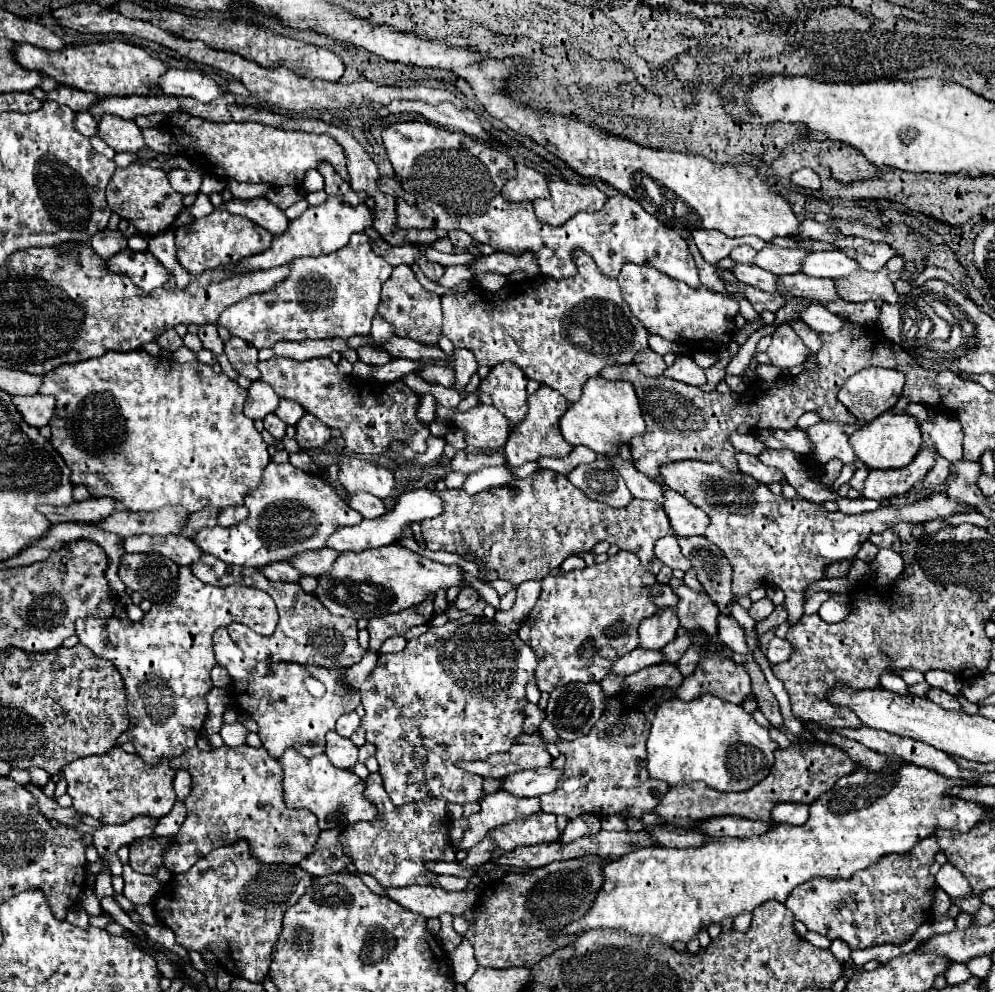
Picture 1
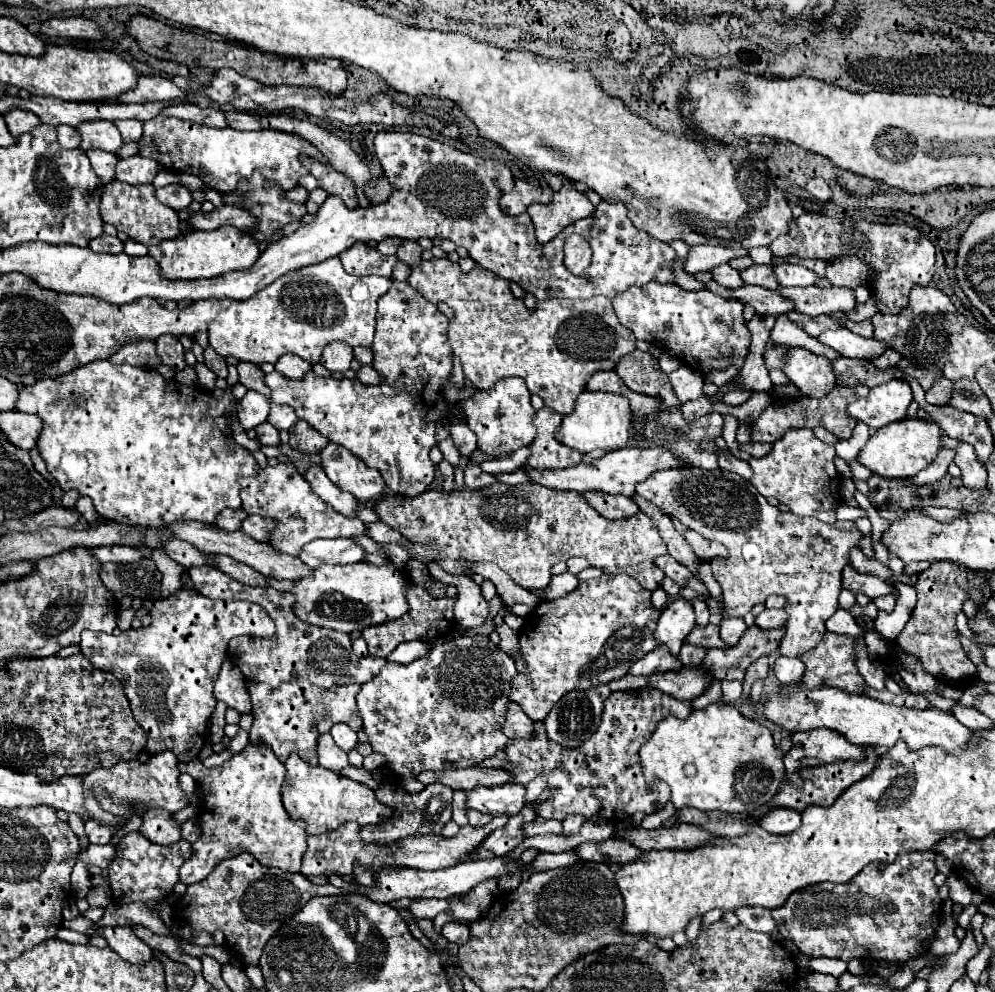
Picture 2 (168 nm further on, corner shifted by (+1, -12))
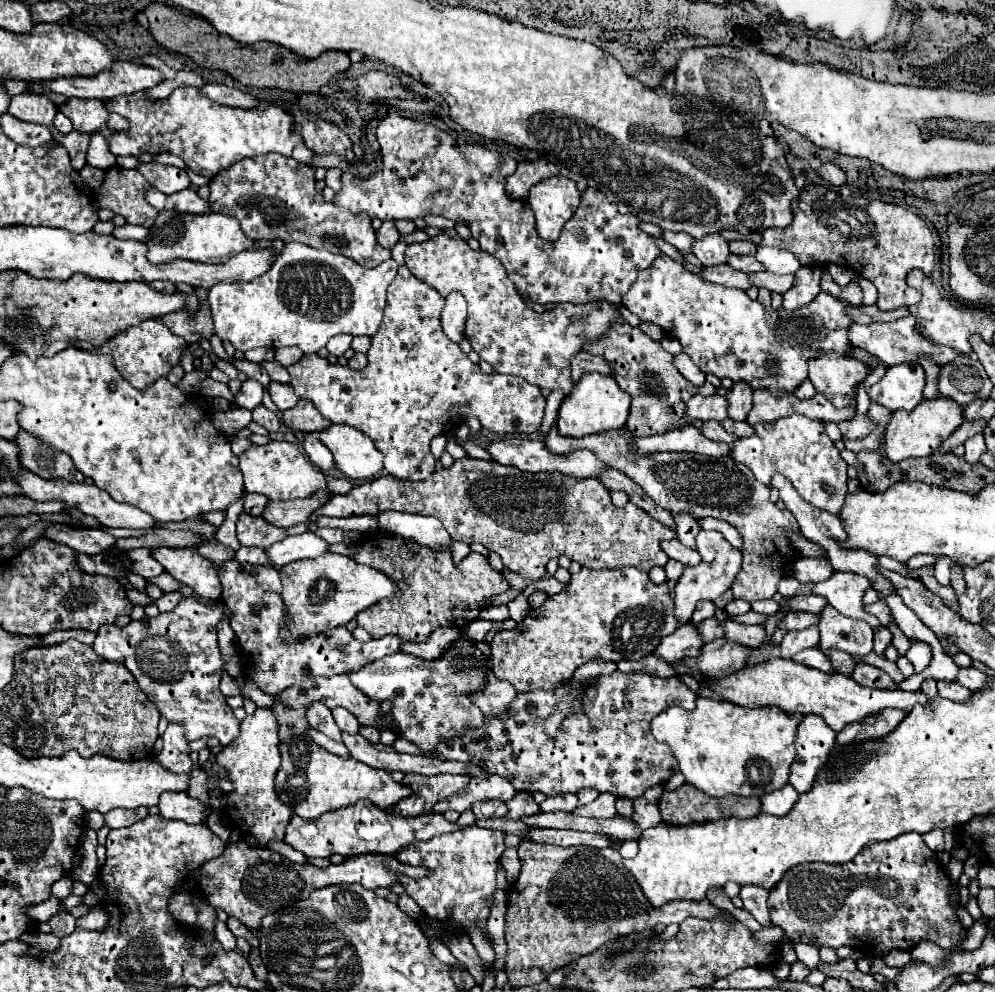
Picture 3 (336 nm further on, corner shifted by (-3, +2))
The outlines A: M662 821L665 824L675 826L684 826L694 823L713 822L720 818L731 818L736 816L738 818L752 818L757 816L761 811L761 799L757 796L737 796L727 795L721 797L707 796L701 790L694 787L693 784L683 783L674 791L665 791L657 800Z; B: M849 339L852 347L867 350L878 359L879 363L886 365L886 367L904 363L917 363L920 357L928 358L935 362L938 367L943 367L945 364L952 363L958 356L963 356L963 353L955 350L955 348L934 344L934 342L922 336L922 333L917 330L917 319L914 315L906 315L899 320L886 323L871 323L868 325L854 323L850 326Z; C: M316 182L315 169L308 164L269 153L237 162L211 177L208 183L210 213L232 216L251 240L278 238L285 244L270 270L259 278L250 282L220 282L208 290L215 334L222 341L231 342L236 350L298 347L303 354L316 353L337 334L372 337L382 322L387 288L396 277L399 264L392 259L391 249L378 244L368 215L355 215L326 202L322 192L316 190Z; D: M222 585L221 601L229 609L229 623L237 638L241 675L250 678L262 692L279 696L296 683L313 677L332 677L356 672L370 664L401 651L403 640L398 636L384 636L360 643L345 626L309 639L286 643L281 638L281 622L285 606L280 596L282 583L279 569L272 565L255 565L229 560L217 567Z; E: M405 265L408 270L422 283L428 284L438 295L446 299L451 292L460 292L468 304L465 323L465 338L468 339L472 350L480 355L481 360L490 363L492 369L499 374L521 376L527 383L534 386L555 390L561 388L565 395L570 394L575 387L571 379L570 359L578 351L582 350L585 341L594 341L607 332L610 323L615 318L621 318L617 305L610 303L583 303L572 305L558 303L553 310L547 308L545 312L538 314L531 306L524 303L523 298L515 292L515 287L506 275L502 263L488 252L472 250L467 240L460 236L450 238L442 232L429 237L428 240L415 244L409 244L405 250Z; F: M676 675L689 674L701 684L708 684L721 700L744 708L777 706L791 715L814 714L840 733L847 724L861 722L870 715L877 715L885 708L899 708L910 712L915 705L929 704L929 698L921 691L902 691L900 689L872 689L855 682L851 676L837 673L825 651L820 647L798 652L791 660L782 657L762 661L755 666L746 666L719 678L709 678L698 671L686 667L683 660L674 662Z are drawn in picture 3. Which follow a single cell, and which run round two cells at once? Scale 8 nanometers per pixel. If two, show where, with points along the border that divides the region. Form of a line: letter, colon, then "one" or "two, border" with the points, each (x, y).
A: one
B: one
C: two, border (285, 244), (297, 241), (323, 248), (346, 255), (365, 267), (374, 267), (390, 257)
D: one
E: one
F: two, border (791, 660), (793, 659), (803, 665), (808, 665), (828, 673), (836, 672)

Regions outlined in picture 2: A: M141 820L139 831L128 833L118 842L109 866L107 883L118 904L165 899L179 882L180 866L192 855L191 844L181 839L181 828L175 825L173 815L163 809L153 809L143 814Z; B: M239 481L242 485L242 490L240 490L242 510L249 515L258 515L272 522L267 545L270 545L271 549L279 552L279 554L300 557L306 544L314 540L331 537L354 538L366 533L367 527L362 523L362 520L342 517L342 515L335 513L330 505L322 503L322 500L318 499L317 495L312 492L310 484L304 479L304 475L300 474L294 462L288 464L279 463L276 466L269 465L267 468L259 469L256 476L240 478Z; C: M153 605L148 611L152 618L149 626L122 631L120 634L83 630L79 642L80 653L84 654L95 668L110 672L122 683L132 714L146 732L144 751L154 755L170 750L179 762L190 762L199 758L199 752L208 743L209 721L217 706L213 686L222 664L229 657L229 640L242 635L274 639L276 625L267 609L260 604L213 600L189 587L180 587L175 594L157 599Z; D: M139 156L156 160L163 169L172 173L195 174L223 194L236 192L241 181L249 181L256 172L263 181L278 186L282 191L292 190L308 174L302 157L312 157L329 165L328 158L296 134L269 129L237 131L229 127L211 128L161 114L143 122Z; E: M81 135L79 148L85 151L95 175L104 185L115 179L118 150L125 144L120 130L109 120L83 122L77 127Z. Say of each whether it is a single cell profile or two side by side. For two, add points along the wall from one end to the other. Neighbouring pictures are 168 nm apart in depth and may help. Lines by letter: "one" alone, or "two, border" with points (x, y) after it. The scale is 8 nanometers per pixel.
A: two, border (138, 832), (148, 840), (159, 844), (168, 845), (180, 839)
B: one
C: one
D: one
E: two, border (85, 151), (97, 148), (116, 154)

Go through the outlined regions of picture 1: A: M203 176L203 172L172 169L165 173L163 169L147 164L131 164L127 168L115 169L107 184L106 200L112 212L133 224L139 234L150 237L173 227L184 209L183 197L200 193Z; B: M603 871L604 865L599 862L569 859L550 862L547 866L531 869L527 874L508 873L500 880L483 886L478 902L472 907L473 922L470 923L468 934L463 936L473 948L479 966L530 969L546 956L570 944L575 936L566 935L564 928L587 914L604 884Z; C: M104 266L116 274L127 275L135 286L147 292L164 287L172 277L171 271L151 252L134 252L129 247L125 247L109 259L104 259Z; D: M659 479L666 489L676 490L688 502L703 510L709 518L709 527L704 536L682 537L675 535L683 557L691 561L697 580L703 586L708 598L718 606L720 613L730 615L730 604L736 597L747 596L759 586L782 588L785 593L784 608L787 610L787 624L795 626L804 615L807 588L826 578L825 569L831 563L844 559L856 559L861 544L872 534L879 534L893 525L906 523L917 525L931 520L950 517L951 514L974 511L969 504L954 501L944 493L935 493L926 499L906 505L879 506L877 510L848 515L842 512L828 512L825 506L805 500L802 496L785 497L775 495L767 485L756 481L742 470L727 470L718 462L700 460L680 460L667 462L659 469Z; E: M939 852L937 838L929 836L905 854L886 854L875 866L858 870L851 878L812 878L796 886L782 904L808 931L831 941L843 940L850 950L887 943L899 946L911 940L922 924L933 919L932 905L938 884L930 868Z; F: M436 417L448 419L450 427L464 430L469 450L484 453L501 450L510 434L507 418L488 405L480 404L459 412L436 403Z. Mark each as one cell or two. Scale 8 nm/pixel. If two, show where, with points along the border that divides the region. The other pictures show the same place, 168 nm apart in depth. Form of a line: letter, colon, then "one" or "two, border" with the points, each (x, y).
A: two, border (166, 173), (170, 185), (183, 196)
B: one
C: one
D: two, border (703, 536), (710, 540), (729, 562), (731, 590), (736, 596)
E: one
F: one

